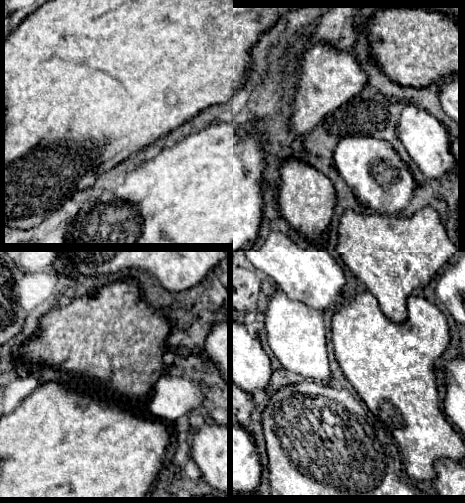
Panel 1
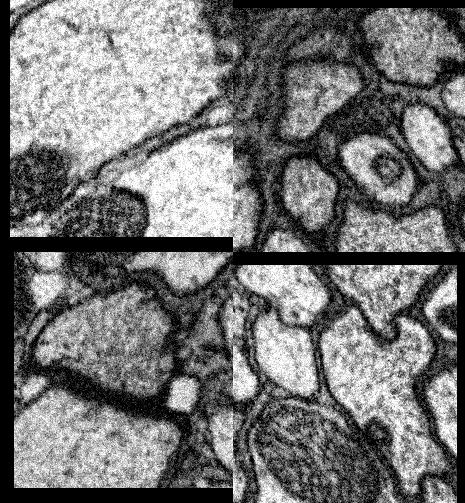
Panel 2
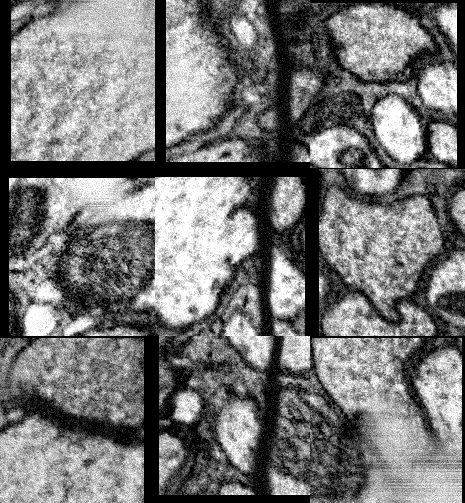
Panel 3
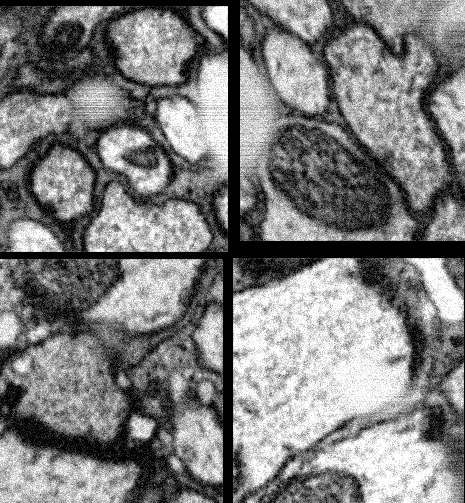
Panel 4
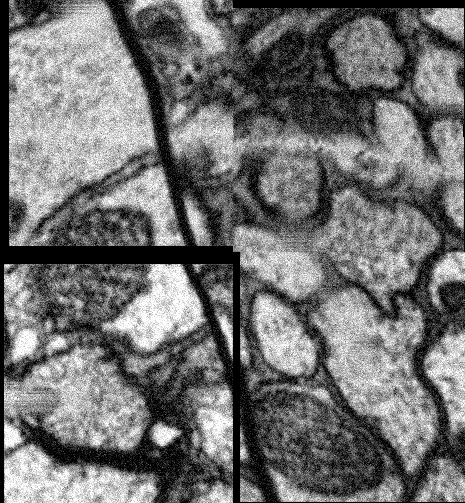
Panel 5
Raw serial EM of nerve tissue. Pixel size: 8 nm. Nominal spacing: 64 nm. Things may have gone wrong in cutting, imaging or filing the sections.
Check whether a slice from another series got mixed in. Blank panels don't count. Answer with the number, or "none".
none

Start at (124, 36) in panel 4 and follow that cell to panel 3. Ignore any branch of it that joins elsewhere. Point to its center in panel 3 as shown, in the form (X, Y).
(374, 40)

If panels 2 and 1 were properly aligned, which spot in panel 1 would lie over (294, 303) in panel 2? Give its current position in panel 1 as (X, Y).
(303, 282)

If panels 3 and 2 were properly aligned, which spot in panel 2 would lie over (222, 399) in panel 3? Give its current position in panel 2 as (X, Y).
(209, 392)

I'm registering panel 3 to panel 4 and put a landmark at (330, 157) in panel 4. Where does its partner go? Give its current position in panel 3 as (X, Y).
(309, 411)

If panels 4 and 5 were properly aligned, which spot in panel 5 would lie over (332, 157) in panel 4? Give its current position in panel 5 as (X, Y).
(323, 423)

